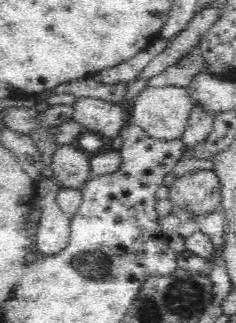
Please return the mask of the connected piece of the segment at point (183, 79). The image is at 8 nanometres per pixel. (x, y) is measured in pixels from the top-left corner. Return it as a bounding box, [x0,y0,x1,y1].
[147,50,208,88]

